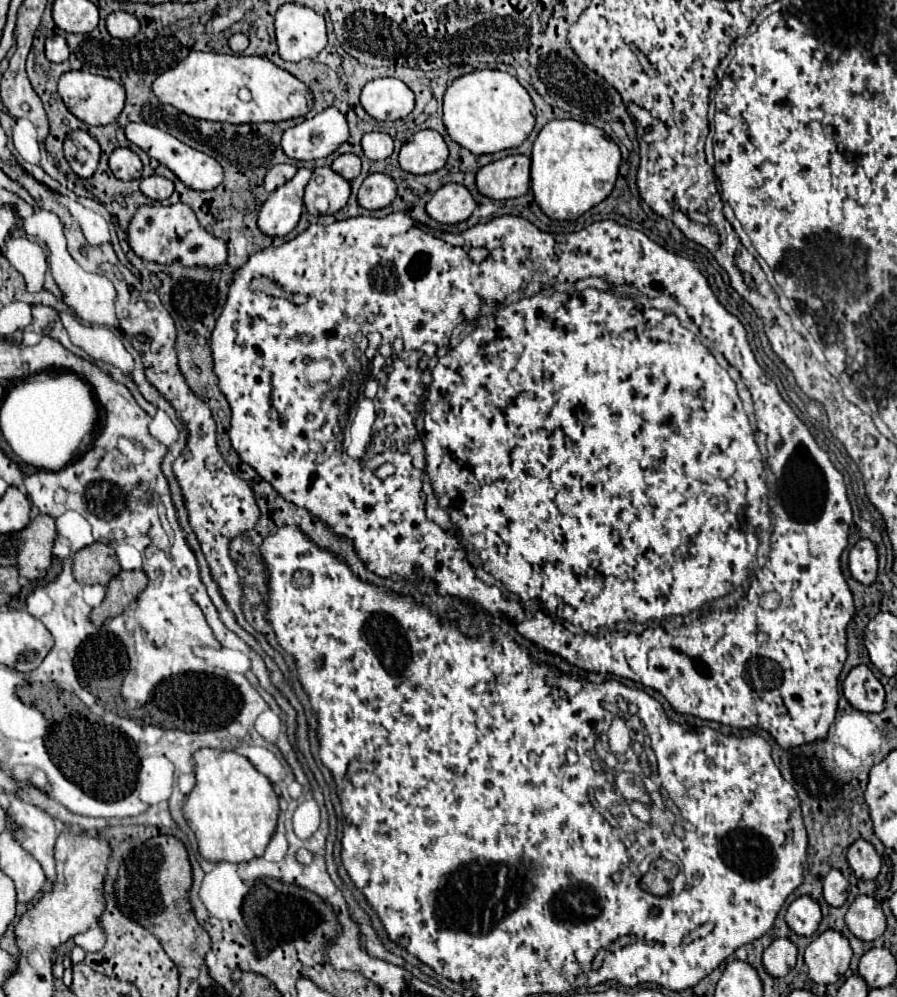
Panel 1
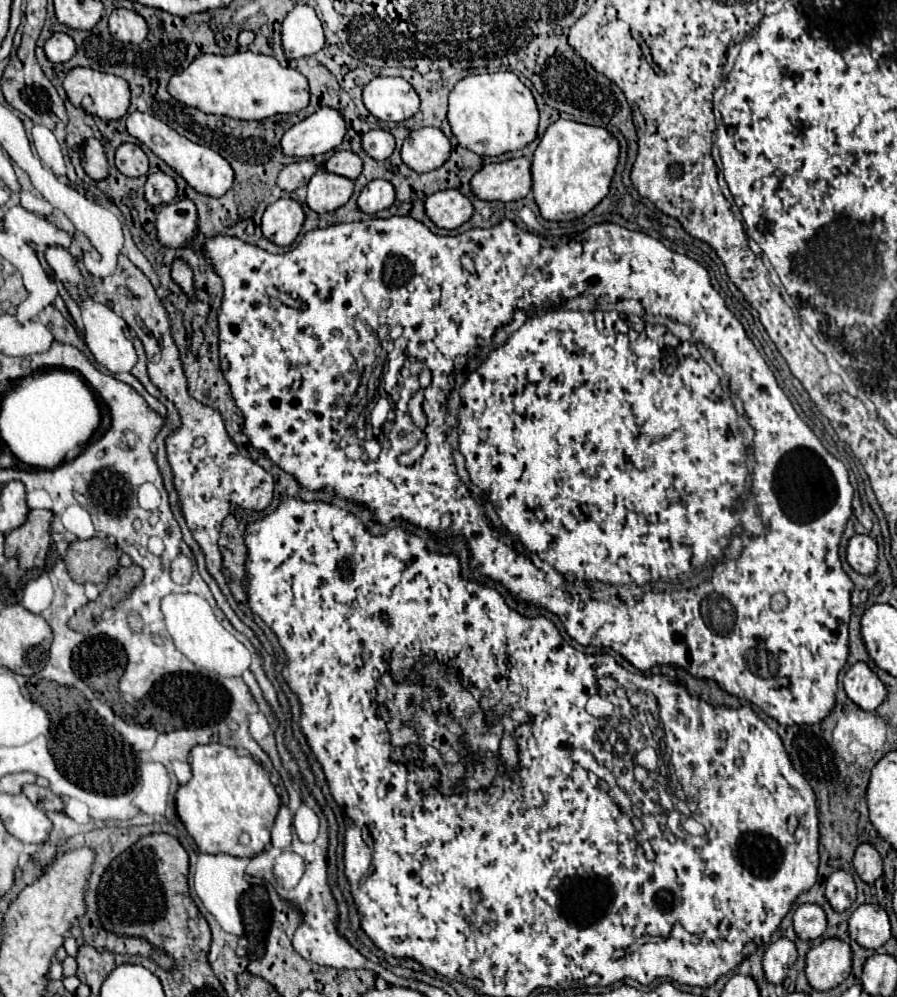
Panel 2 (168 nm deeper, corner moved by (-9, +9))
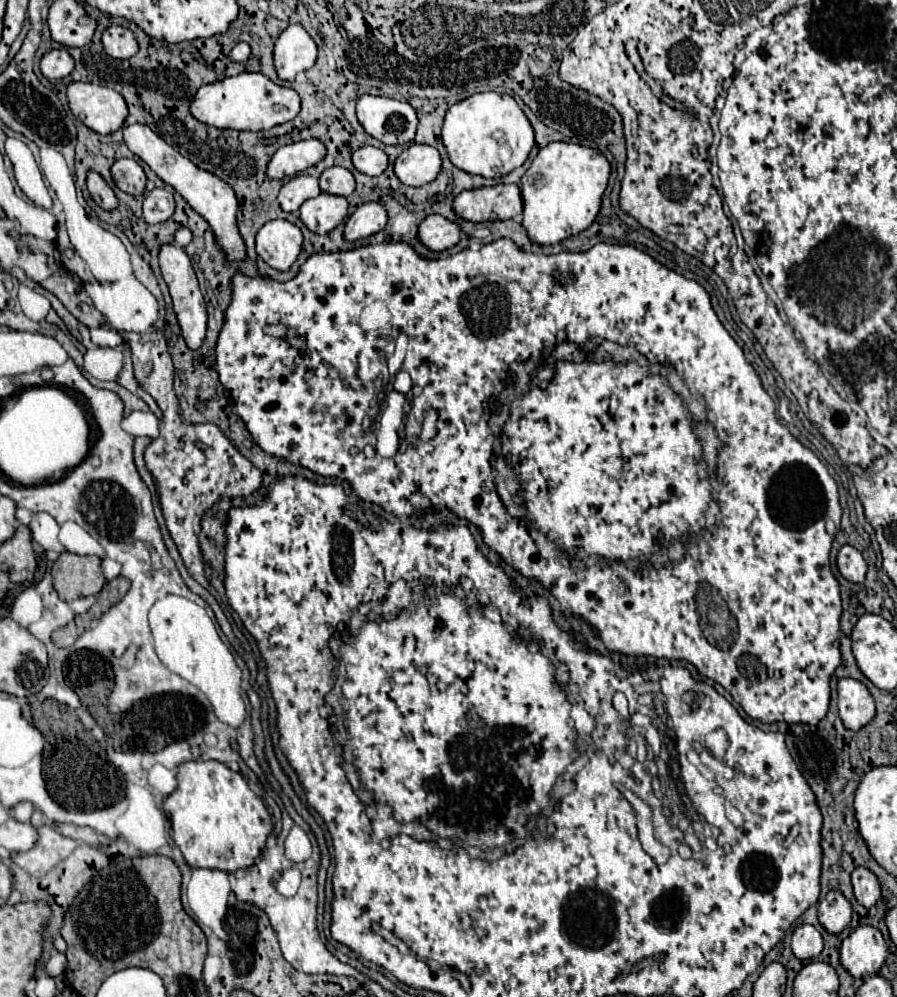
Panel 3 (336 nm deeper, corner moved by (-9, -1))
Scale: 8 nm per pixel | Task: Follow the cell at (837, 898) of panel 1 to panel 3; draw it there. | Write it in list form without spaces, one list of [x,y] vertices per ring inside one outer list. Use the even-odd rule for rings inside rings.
[[[828,892],[818,904],[818,920],[830,934],[840,934],[852,920],[852,906],[842,892]]]

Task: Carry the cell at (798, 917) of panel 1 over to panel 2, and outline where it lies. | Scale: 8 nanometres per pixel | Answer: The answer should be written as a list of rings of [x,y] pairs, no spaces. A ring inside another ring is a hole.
[[[800,904],[794,912],[794,930],[800,940],[816,940],[826,930],[826,912],[820,904]]]

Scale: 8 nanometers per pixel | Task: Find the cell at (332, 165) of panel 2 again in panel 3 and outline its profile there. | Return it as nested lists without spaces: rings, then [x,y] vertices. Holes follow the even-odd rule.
[[[332,166],[322,172],[320,176],[320,190],[332,196],[350,196],[356,188],[354,176],[342,168],[342,166]]]

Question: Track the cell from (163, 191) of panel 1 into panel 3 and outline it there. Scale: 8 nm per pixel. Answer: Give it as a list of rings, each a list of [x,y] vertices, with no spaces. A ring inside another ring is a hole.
[[[156,188],[144,198],[144,220],[148,224],[166,222],[174,214],[174,196],[164,188]]]

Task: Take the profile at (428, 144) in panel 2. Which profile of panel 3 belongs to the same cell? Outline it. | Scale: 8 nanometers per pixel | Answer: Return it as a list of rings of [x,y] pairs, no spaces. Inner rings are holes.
[[[414,144],[396,158],[394,174],[406,186],[424,186],[438,176],[440,166],[442,160],[436,148]]]

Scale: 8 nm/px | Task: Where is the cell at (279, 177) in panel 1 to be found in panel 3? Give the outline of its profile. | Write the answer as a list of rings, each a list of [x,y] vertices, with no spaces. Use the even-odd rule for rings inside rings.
[[[298,174],[296,178],[288,180],[282,186],[282,190],[278,194],[278,202],[284,212],[296,212],[304,200],[314,198],[318,194],[320,194],[318,178],[312,178],[308,174]]]

